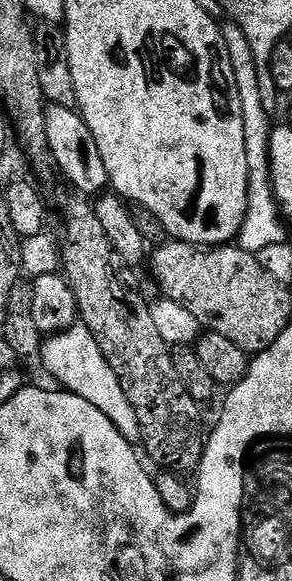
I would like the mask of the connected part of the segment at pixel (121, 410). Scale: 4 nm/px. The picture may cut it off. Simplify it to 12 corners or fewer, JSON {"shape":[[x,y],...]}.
{"shape":[[81,323],[47,336],[40,362],[131,443],[140,423]]}

